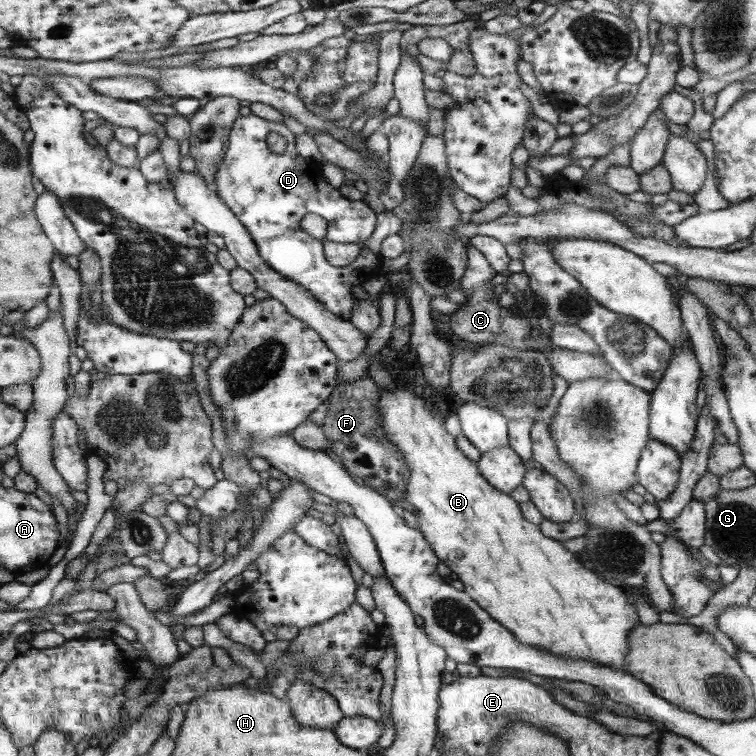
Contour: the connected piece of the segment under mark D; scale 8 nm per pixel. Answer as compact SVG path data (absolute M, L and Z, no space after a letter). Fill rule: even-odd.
M240 115L230 129L227 147L218 165L215 174L215 191L240 222L248 229L252 240L256 243L259 257L273 268L280 276L299 284L309 290L318 302L321 302L332 314L348 321L355 309L357 297L352 293L352 286L362 286L371 278L381 274L379 267L380 255L367 247L372 233L375 232L378 222L377 214L364 201L348 200L344 198L336 187L327 181L327 170L320 165L313 165L302 158L295 149L296 135L292 133L283 122L270 122L260 118L259 115ZM270 132L278 132L287 140L288 146L284 153L274 153L266 145L266 135ZM306 214L318 214L327 220L327 233L325 241L342 242L342 244L359 244L361 251L352 263L346 267L334 267L324 257L322 241L315 239L300 227L300 221Z

